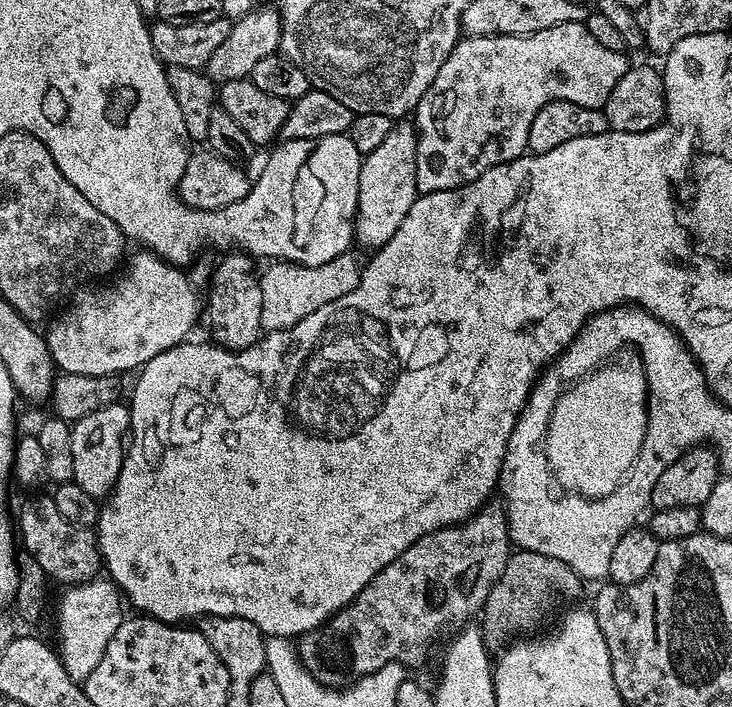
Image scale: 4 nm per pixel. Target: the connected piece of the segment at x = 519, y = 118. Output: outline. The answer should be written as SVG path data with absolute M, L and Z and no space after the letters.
M573 22L571 24L559 24L550 26L550 30L538 30L529 36L468 36L456 41L454 50L442 62L442 70L434 78L434 82L422 94L422 98L416 103L414 109L414 123L416 125L416 190L417 193L445 192L451 188L461 188L471 180L477 180L482 173L499 164L509 164L511 160L518 160L528 152L528 139L530 138L530 122L534 122L534 114L542 110L555 100L566 102L578 102L578 106L590 106L591 108L603 109L606 98L610 98L610 90L618 86L618 78L626 74L630 67L627 55L618 50L609 50L607 46L601 46L590 34L587 23Z

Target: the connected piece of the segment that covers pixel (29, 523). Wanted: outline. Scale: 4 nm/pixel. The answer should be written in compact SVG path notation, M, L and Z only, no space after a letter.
M51 495L36 496L21 506L18 534L24 538L31 559L42 566L45 577L53 581L61 580L61 585L85 584L87 580L97 579L101 575L102 557L95 531L66 522L66 518L58 514L58 506L54 506Z

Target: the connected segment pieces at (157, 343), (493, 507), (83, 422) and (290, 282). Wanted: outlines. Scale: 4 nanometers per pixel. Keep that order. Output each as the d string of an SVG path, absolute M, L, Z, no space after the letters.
M139 251L127 257L126 267L111 282L101 283L104 284L101 288L81 287L71 297L72 305L57 318L56 324L49 326L48 332L46 331L48 349L60 372L115 377L116 372L139 369L148 364L150 358L189 339L188 331L195 326L196 319L199 316L201 319L202 316L202 300L201 297L200 300L196 297L199 296L197 288L189 282L187 271L175 264L167 264L153 252Z
M489 502L485 504L484 507L481 508L479 512L475 512L475 514L473 514L471 520L466 520L462 524L457 524L450 528L440 528L438 529L437 532L431 532L429 536L424 536L421 540L419 540L419 542L417 542L417 544L411 544L409 548L406 549L405 552L403 552L402 555L400 555L398 559L396 559L394 562L390 562L390 566L386 566L383 570L381 570L380 573L377 576L375 576L374 579L371 580L370 583L368 583L368 585L364 589L362 589L362 591L360 591L360 593L356 595L355 599L353 599L351 603L347 605L347 607L342 609L342 611L330 617L325 624L321 624L320 627L314 629L312 632L305 632L303 636L299 637L298 655L300 661L304 663L304 669L306 669L306 671L309 672L313 676L313 678L319 680L320 683L325 686L348 686L351 685L353 682L359 680L360 677L362 676L369 676L370 674L374 674L378 670L382 670L382 666L386 666L387 664L403 664L405 666L411 666L411 664L422 663L423 660L427 658L428 651L430 651L432 648L432 643L434 643L435 640L439 638L440 631L442 631L443 628L447 626L447 624L457 623L456 625L459 625L461 622L464 622L464 621L459 622L459 620L464 620L467 618L468 611L479 613L481 609L483 609L485 602L488 601L488 595L490 594L490 590L492 589L493 584L495 584L496 580L502 574L502 570L506 566L506 562L508 561L509 555L510 555L510 541L508 538L508 513L504 511L504 505L503 503L500 502L496 502L496 504L495 502Z
M117 402L102 410L94 410L94 414L86 414L86 418L75 421L71 425L70 451L74 453L74 474L72 480L86 494L97 498L107 497L116 484L118 474L122 470L122 462L126 451L126 433L130 428L130 412L123 403Z
M351 251L342 252L338 258L322 266L306 266L295 262L272 262L260 276L262 286L262 329L265 333L292 328L306 314L314 314L326 302L334 302L350 294L358 286L362 260L352 256Z

